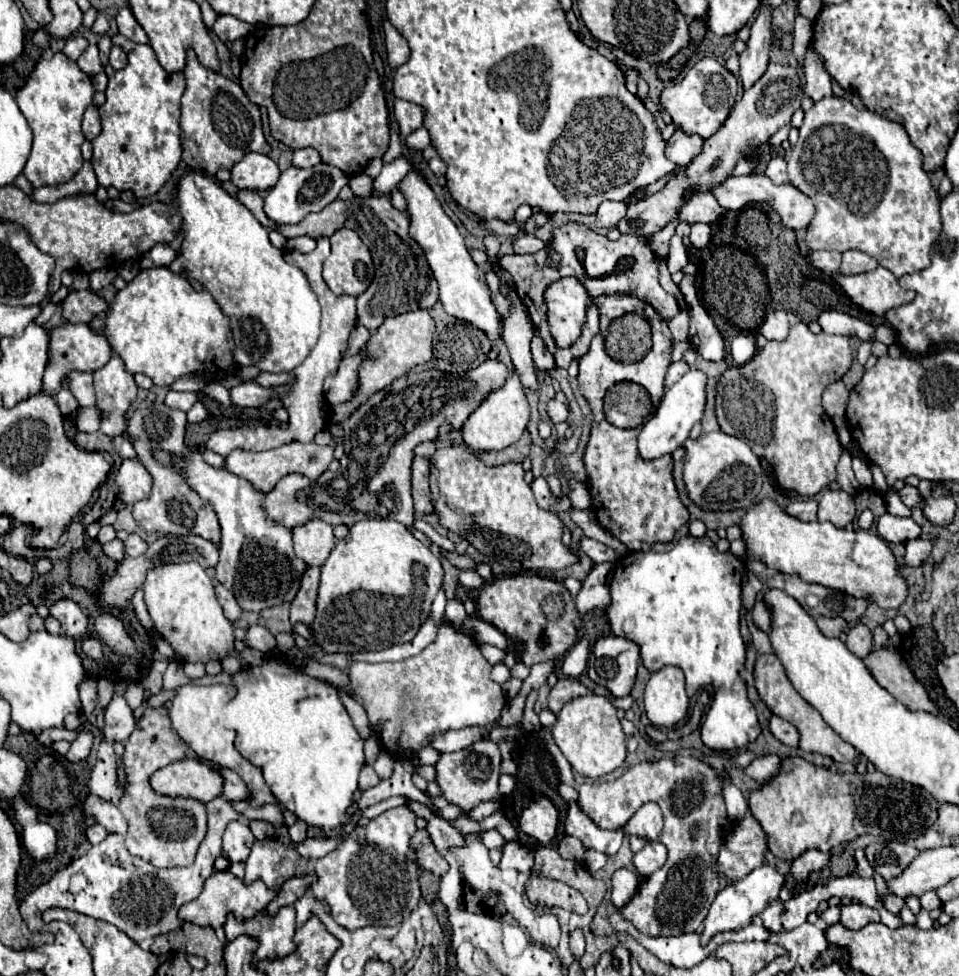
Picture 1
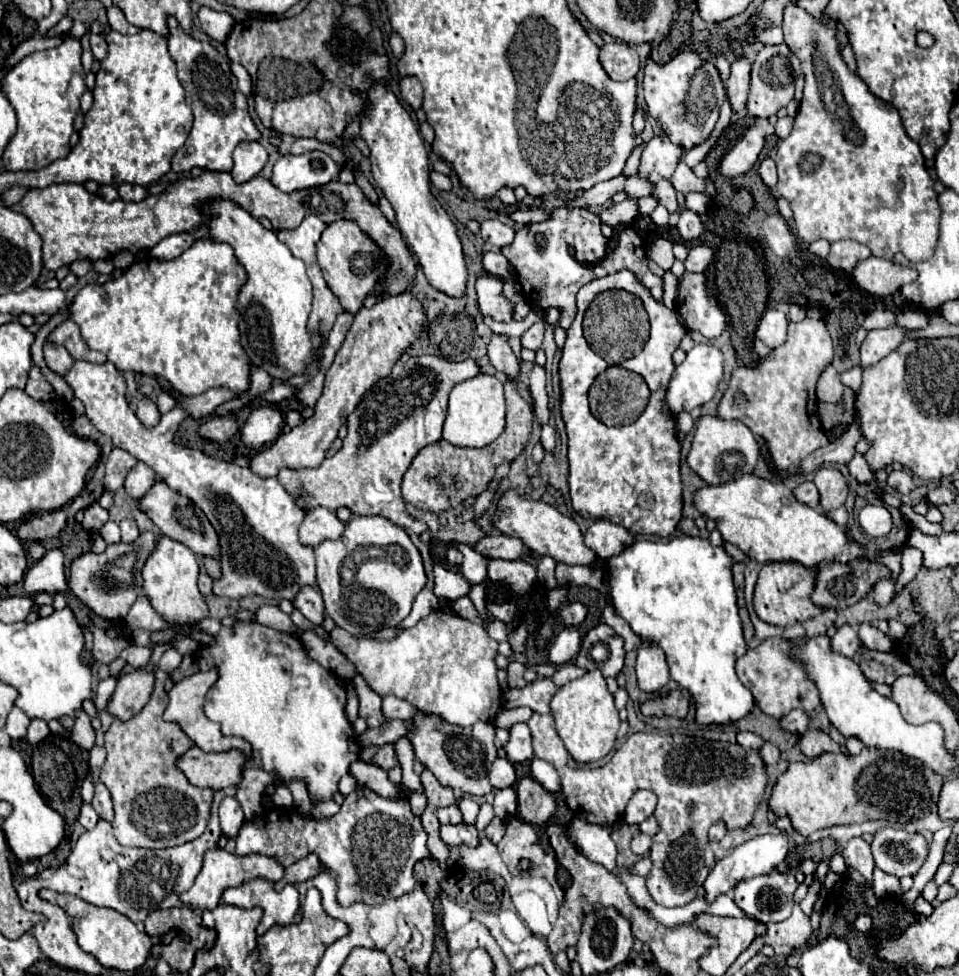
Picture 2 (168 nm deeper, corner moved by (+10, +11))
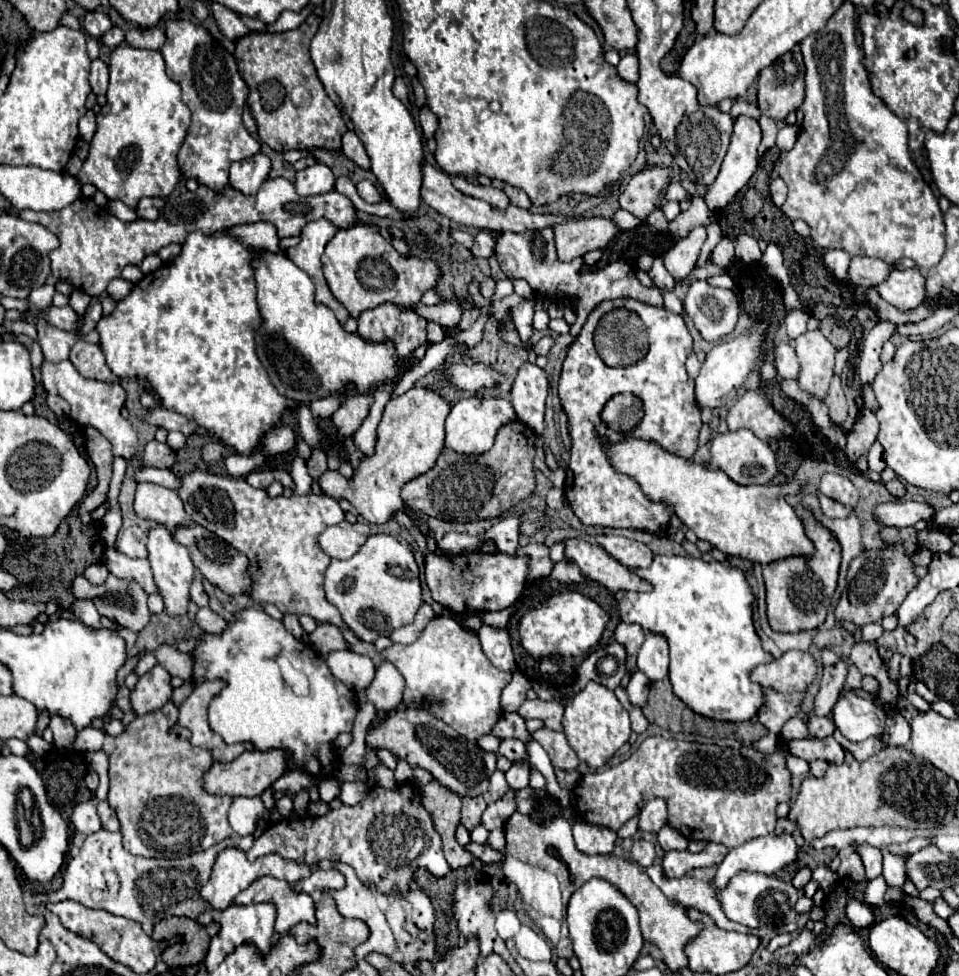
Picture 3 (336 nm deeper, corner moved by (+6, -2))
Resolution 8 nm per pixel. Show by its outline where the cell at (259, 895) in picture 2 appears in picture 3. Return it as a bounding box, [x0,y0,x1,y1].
[237,876,315,934]

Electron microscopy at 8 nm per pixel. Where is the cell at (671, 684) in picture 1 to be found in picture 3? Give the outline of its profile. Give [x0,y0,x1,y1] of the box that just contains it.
[637,632,669,682]

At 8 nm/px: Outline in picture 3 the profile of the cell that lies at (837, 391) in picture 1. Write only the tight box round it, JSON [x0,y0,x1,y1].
[825,378,847,424]

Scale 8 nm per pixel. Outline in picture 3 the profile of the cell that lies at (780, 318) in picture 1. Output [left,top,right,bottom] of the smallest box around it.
[775,344,801,380]

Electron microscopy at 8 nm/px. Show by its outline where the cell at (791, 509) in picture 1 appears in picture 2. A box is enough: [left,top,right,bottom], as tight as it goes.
[793,481,819,509]

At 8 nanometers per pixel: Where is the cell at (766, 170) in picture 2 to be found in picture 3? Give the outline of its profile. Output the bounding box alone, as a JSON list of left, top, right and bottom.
[771,178,787,206]

